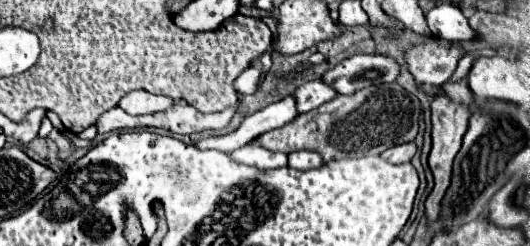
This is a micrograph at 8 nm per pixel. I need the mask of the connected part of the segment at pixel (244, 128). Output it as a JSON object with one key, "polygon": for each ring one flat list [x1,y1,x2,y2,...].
{"polygon":[[286,95,284,99,264,107,262,111,256,111,254,115,248,115,234,133,202,139,202,141,196,143,196,147,218,149,218,151,234,151,234,149,246,145,248,141,252,141,254,137,258,137,258,135,262,135,270,129,278,129,278,127,290,123,296,115,298,115,298,109,296,109,296,103,294,103,294,95]]}

